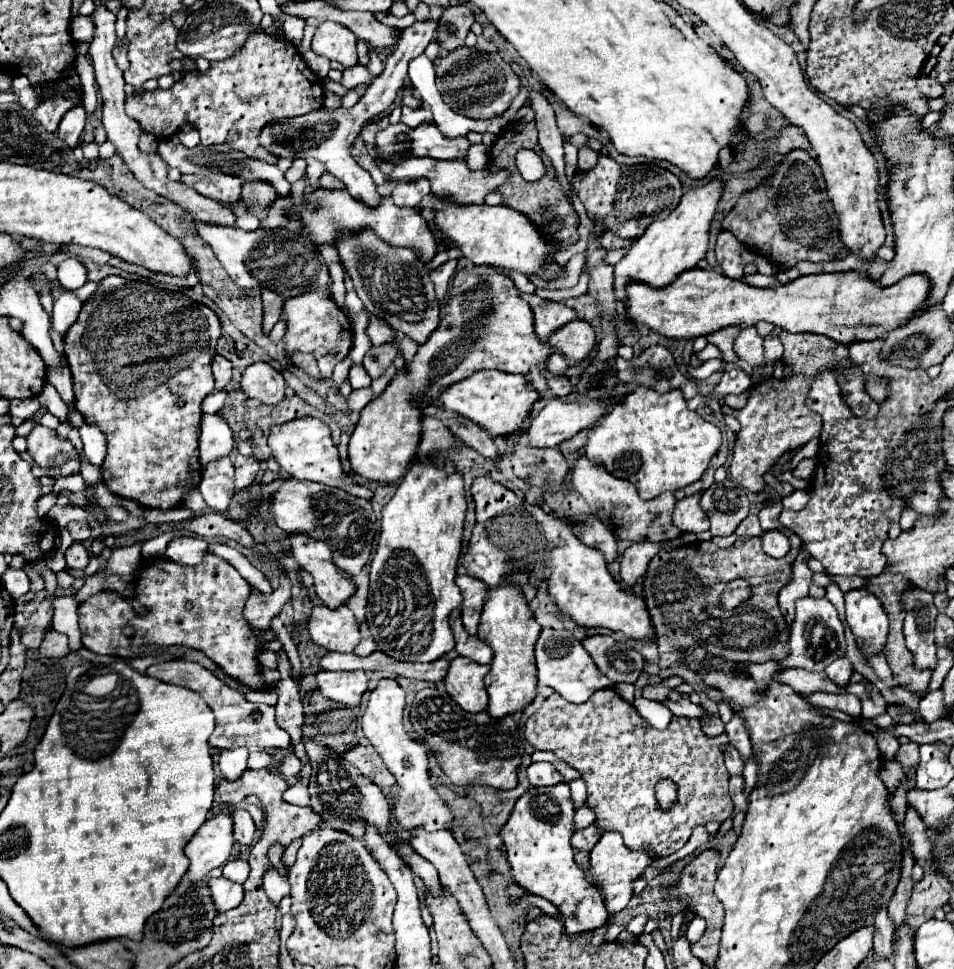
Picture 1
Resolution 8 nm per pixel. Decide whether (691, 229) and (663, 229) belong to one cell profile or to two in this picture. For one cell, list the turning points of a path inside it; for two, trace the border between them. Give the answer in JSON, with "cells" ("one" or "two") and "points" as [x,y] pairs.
{"cells":"one","points":[[683,239]]}

